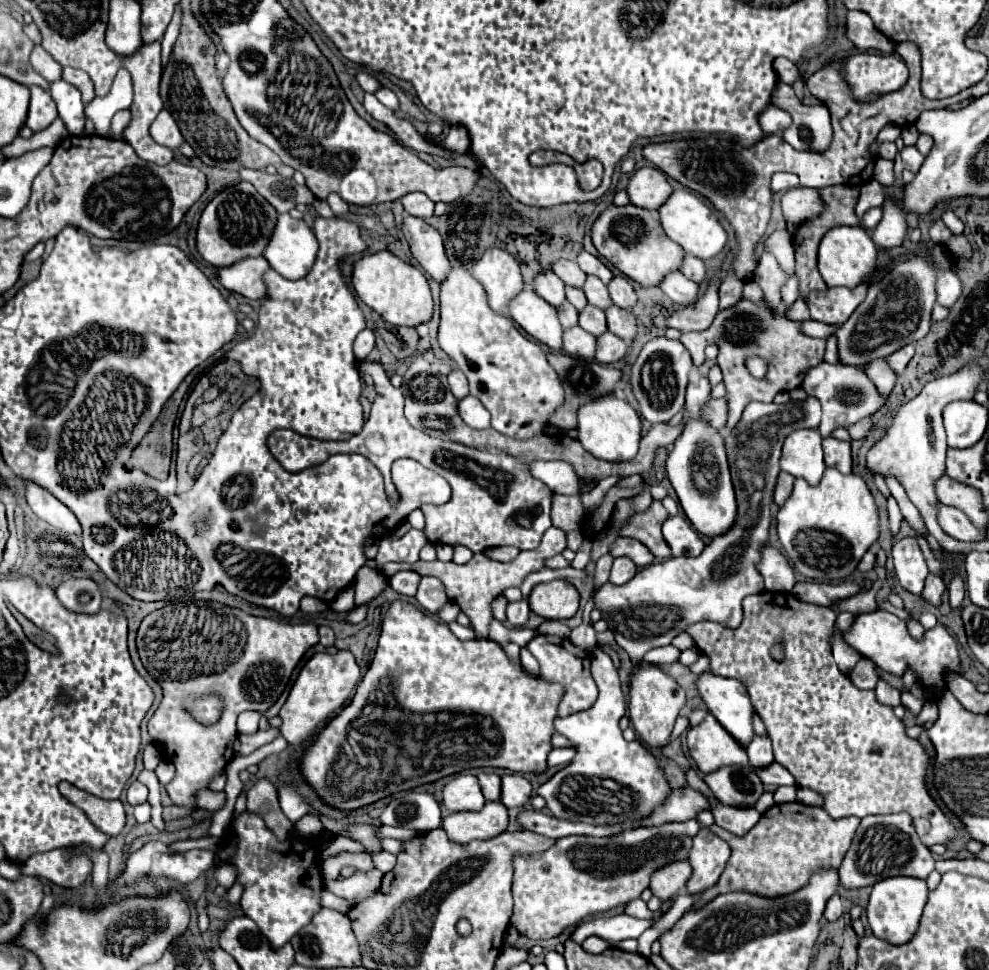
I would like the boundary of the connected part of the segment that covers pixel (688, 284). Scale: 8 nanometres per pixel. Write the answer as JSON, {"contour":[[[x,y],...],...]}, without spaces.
{"contour":[[[680,271],[666,275],[660,289],[678,305],[694,305],[700,297],[700,285],[684,277]]]}

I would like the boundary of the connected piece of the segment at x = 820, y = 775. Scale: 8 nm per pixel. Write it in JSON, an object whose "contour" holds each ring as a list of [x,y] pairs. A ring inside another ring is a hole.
{"contour":[[[758,593],[742,601],[744,619],[740,627],[730,629],[714,621],[694,623],[686,629],[696,641],[696,647],[710,655],[710,671],[722,677],[734,677],[742,681],[752,699],[754,711],[766,725],[772,739],[774,759],[786,767],[798,787],[812,789],[822,795],[826,813],[832,819],[842,817],[866,817],[866,815],[888,815],[906,811],[924,845],[950,845],[960,835],[950,817],[938,807],[926,789],[926,769],[930,755],[918,739],[906,735],[904,721],[894,715],[892,705],[884,705],[876,699],[874,689],[858,689],[850,675],[842,673],[832,659],[832,625],[834,611],[822,609],[822,605],[808,605],[798,601],[792,593]],[[776,643],[782,643],[784,659],[776,661],[770,651]]]}

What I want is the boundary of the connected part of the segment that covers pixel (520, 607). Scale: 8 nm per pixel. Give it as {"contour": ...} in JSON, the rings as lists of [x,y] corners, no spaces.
{"contour":[[[526,599],[516,601],[516,603],[508,603],[508,611],[506,611],[506,615],[508,615],[508,621],[510,621],[514,627],[522,627],[522,625],[526,625],[526,621],[528,621],[528,613],[530,613],[530,609],[528,609],[528,601],[526,601]]]}

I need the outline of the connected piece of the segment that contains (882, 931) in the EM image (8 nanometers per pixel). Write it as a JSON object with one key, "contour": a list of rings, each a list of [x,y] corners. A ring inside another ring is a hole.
{"contour":[[[888,877],[882,879],[874,885],[872,895],[870,895],[870,903],[868,903],[868,923],[870,929],[876,937],[886,939],[890,943],[906,943],[912,939],[912,935],[916,933],[922,909],[926,905],[926,897],[928,897],[928,887],[924,879],[916,879],[916,877]]]}

